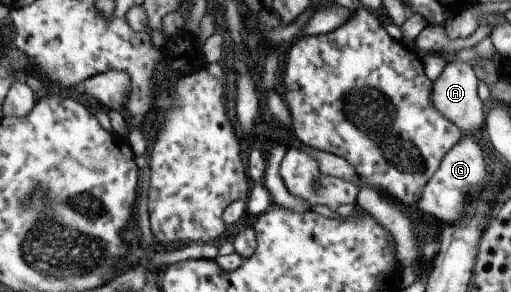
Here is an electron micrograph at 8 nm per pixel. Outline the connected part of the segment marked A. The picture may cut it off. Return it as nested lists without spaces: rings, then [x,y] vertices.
[[[459,60],[445,63],[442,72],[431,82],[430,103],[434,109],[445,117],[450,123],[453,123],[460,130],[474,130],[485,118],[487,105],[481,102],[476,94],[476,85],[478,78],[474,75],[470,62],[461,62]]]

